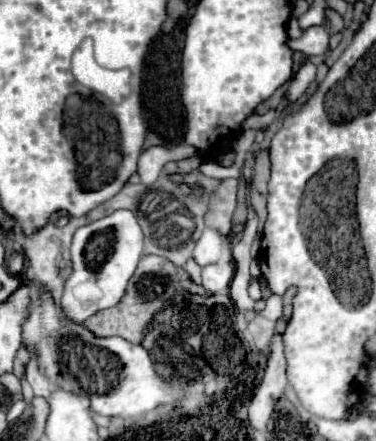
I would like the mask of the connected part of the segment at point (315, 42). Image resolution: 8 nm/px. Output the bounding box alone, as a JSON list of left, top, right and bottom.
[288,27,330,57]

